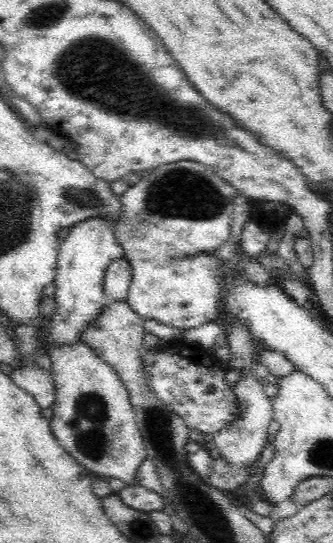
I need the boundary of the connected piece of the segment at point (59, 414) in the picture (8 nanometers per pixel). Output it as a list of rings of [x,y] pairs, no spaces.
[[[84,341],[45,349],[51,360],[55,401],[50,427],[64,450],[94,474],[137,484],[136,471],[147,457],[136,412],[118,373]]]

